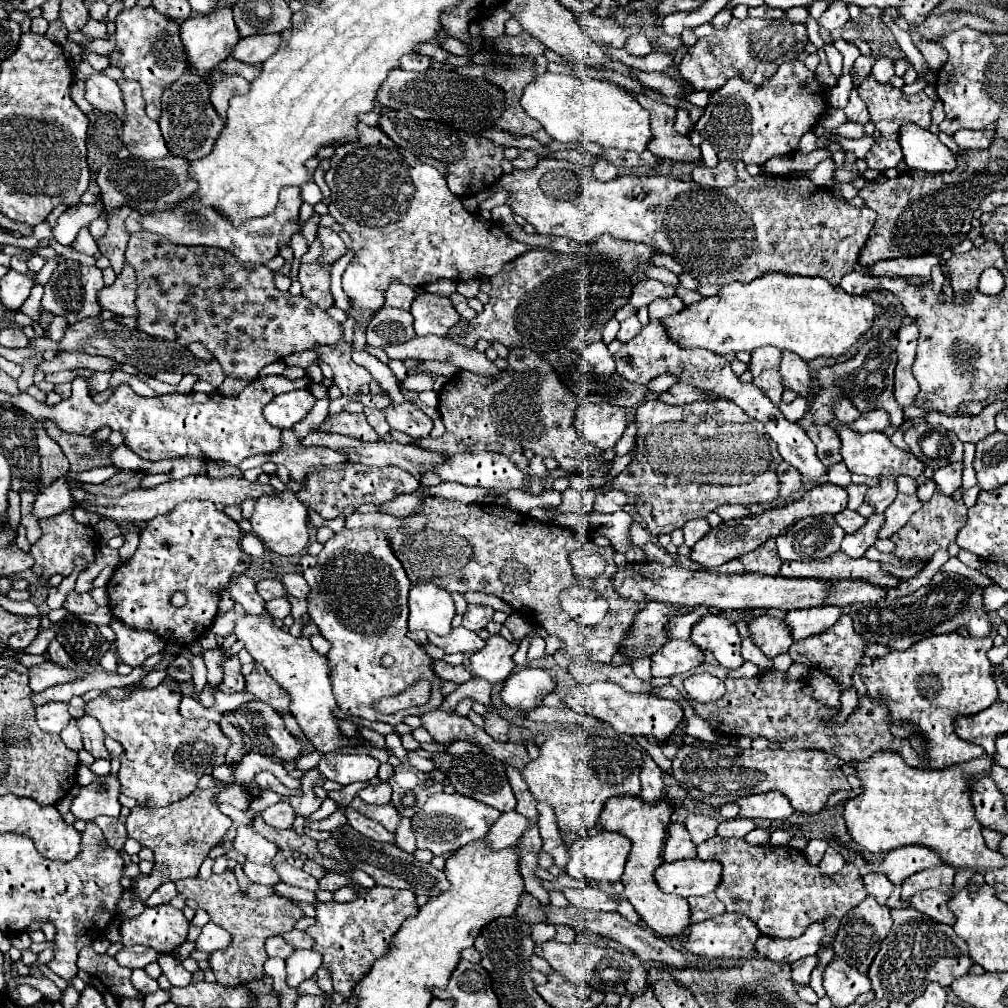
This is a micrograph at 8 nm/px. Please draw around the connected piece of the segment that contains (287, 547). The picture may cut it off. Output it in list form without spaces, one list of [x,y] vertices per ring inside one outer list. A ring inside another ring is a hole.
[[[291,490],[281,492],[277,496],[263,496],[257,500],[255,512],[251,516],[251,526],[253,532],[259,536],[259,540],[273,552],[277,554],[301,554],[301,550],[305,550],[307,542],[309,542],[309,534],[307,534],[307,508],[295,498],[295,494]]]

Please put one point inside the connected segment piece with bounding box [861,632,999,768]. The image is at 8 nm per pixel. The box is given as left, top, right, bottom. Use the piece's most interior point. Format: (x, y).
(943, 676)

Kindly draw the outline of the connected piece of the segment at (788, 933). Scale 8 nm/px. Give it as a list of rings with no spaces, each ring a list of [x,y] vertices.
[[[713,836],[709,838],[705,844],[697,846],[697,856],[701,860],[719,860],[723,864],[723,874],[721,874],[721,882],[715,890],[717,898],[725,904],[727,912],[741,912],[745,916],[749,916],[761,930],[761,934],[765,936],[773,936],[773,938],[795,938],[801,936],[805,932],[805,928],[813,922],[819,920],[827,920],[827,934],[823,938],[823,946],[827,946],[831,942],[831,938],[835,936],[841,918],[855,908],[867,894],[863,888],[863,880],[861,874],[857,872],[857,868],[851,864],[845,864],[845,868],[833,876],[823,876],[819,872],[817,866],[811,866],[801,850],[791,850],[791,848],[779,848],[779,846],[753,846],[743,838],[719,838]]]

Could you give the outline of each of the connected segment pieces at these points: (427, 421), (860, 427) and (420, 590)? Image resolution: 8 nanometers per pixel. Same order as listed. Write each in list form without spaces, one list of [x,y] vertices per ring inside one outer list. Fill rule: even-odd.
[[[405,402],[401,406],[389,406],[387,410],[387,422],[393,430],[407,432],[413,438],[427,437],[433,430],[433,420],[417,410],[411,402]]]
[[[871,410],[867,414],[861,414],[859,420],[855,420],[849,428],[853,428],[855,432],[869,432],[869,430],[885,430],[889,428],[889,414],[885,414],[885,410]]]
[[[417,584],[409,592],[409,630],[445,636],[451,630],[455,606],[451,594],[435,584]]]

